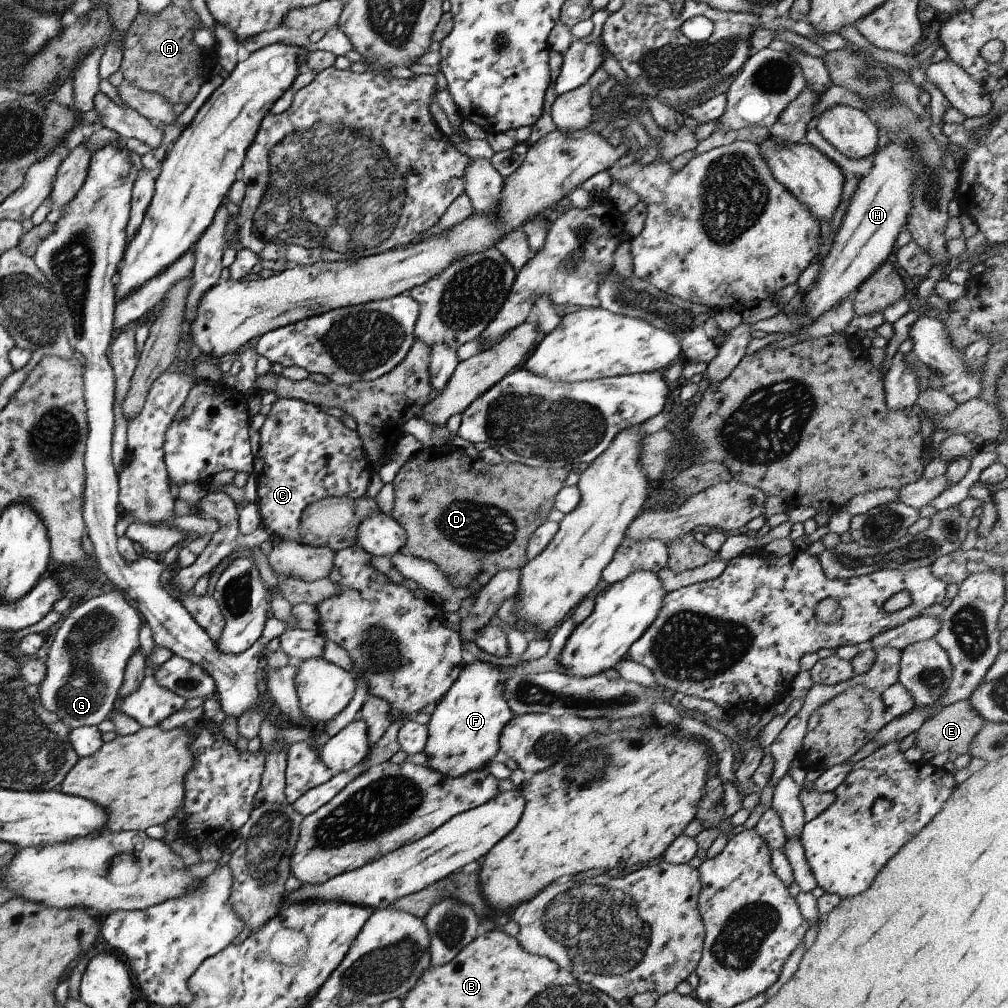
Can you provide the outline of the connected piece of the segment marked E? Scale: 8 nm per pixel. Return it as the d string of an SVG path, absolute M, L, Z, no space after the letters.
M961 700L941 710L925 720L916 731L914 746L922 753L933 752L941 755L955 752L957 755L967 754L975 734L987 726L969 704L969 700Z

